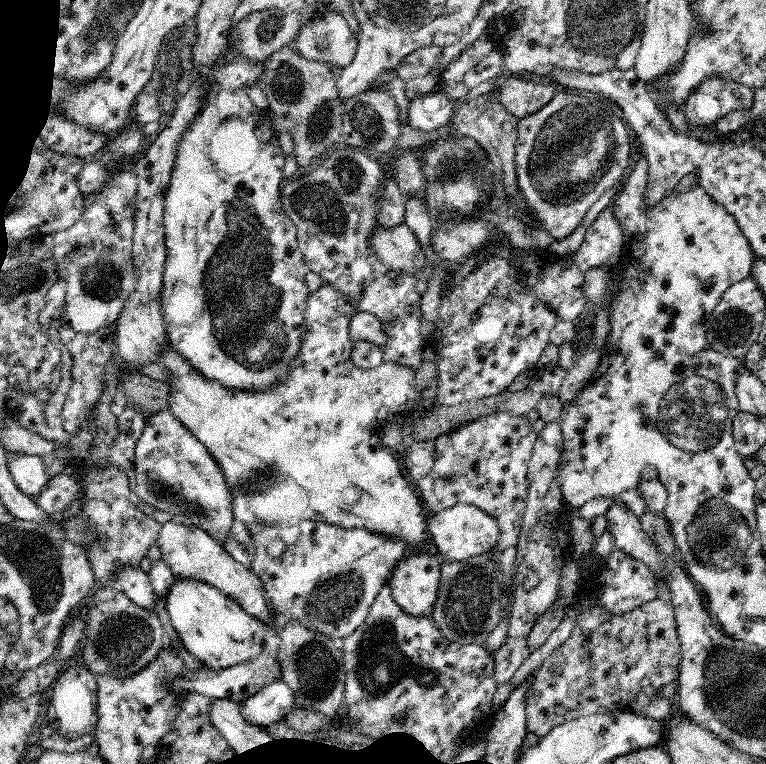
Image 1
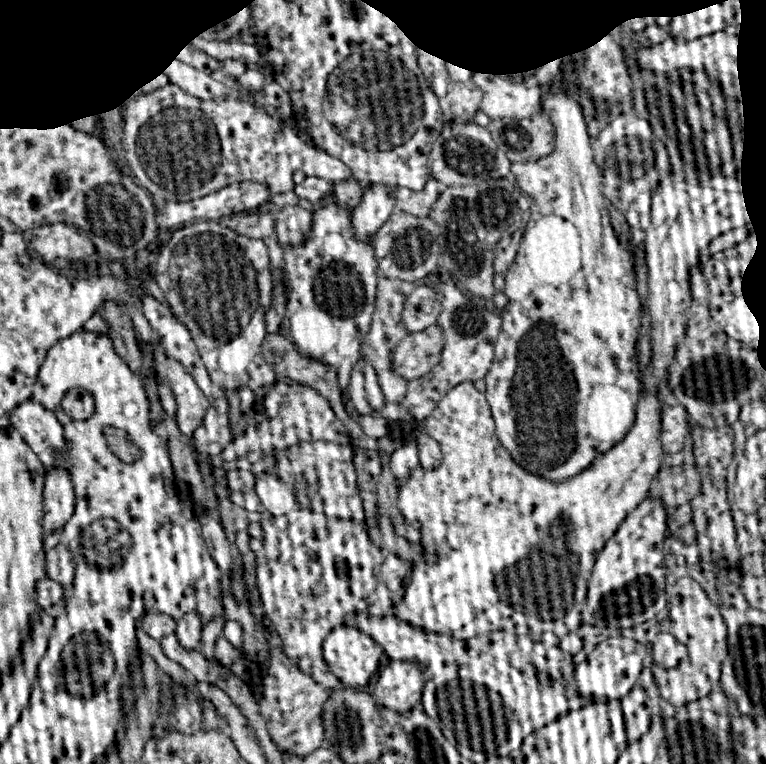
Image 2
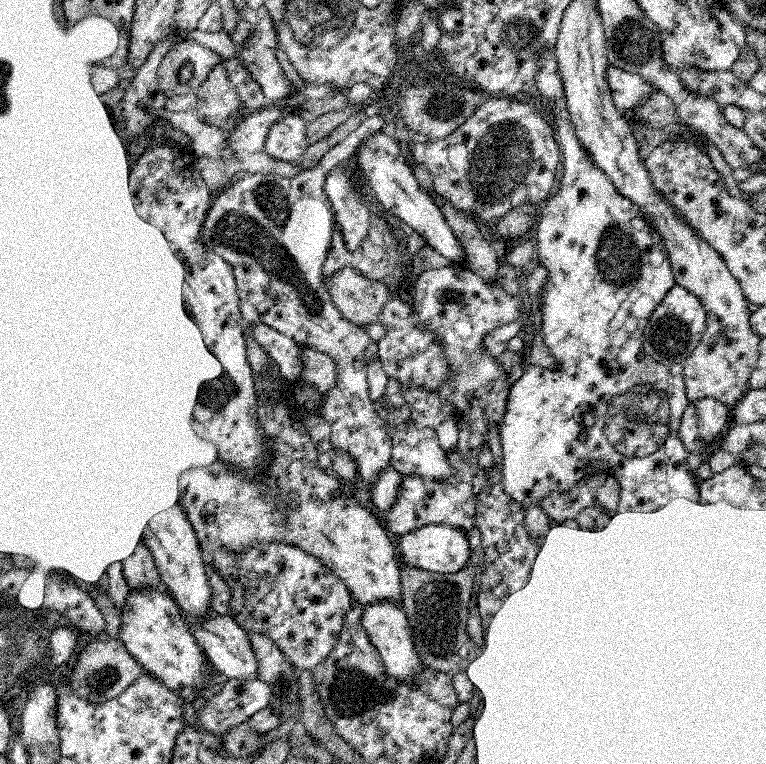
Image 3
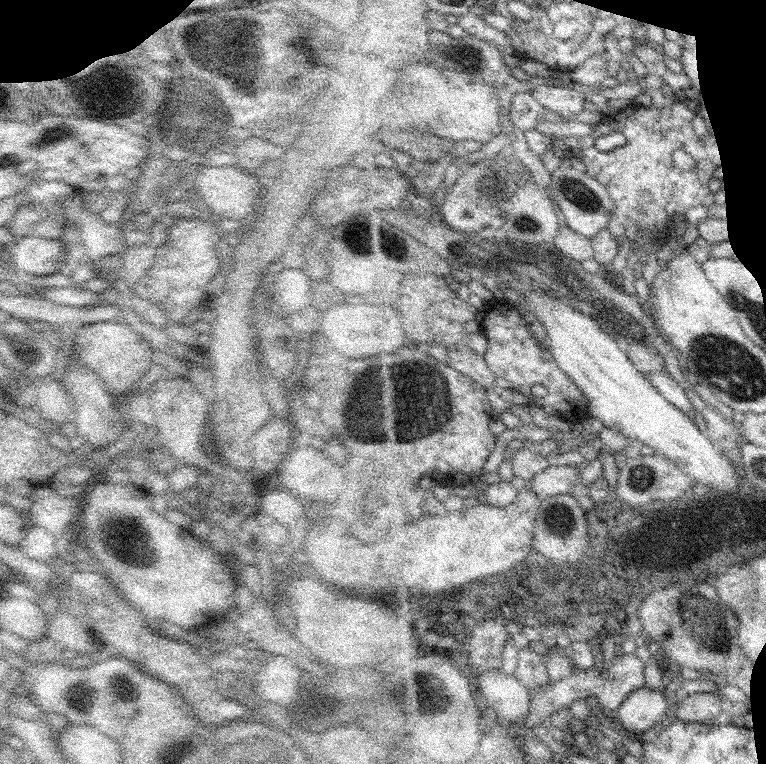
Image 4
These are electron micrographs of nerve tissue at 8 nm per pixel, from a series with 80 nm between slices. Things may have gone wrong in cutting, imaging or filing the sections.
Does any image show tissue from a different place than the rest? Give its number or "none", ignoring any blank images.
4

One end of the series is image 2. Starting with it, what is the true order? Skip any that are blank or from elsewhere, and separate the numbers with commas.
2, 1, 3

